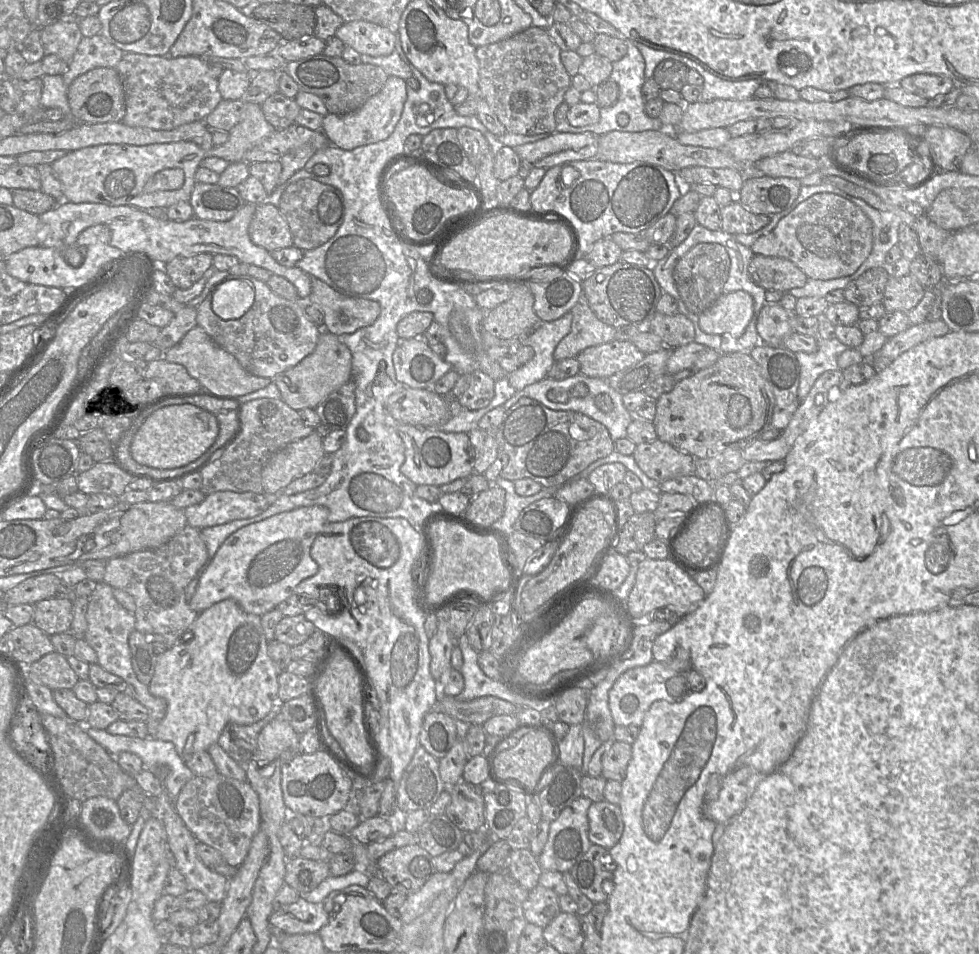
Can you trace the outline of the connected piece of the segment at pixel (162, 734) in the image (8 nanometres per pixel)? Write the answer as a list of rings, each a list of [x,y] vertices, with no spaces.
[[[225,599],[199,613],[189,629],[194,633],[192,640],[180,642],[157,657],[149,684],[150,693],[167,702],[166,715],[154,738],[172,742],[185,763],[192,754],[208,751],[212,744],[218,743],[228,723],[256,723],[284,703],[278,698],[278,669],[267,652],[261,616],[245,612],[233,599]]]

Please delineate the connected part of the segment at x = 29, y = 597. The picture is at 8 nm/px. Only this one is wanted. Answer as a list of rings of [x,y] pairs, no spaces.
[[[45,574],[29,578],[8,591],[1,593],[8,605],[32,604],[54,598],[61,579],[56,574]]]

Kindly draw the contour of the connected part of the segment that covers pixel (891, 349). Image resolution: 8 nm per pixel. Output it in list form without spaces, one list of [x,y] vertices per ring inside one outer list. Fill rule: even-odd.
[[[941,319],[910,325],[901,333],[888,338],[875,355],[883,356],[893,361],[914,346],[929,339],[944,336],[949,332],[949,327]]]

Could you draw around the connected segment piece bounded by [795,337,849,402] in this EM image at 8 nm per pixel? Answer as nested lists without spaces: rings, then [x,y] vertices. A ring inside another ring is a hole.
[[[816,337],[817,350],[813,353],[796,352],[795,356],[800,366],[800,380],[797,391],[799,401],[803,401],[816,379],[826,371],[838,369],[837,359],[847,350],[845,344],[836,337],[823,339]]]

